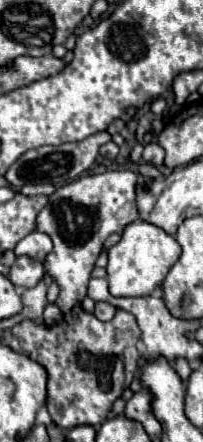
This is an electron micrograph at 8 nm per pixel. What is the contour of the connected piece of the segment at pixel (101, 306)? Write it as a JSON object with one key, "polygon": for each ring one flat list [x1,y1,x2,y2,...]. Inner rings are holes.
{"polygon":[[97,302,95,304,95,316,99,320,111,320,115,316,115,312,117,312,117,308,111,306,111,304,107,304,107,302]]}

